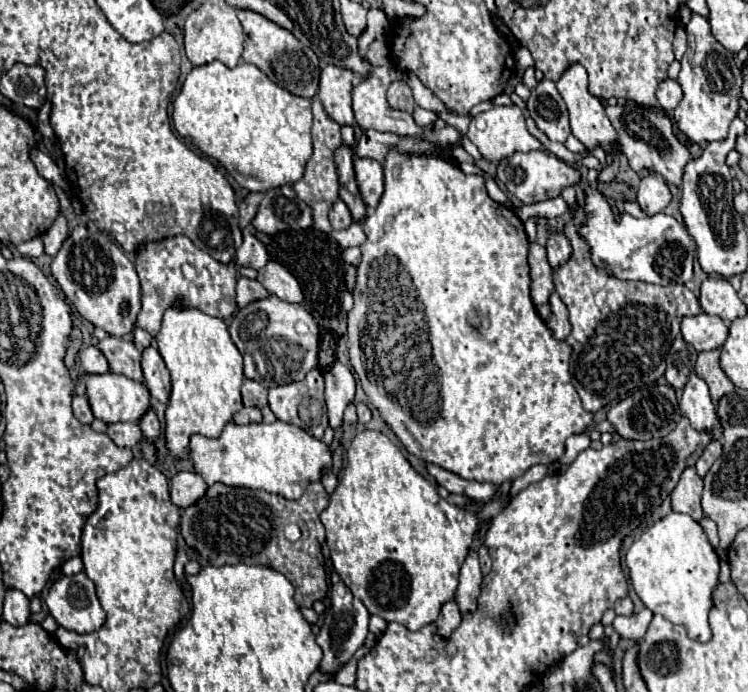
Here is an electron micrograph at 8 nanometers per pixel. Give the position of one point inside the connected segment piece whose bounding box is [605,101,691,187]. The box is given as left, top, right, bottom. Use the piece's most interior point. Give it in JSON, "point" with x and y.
{"point":[640,145]}

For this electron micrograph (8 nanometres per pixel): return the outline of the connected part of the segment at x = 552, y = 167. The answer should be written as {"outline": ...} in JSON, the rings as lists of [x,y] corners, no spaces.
{"outline":[[[529,151],[529,153],[513,153],[511,157],[499,161],[497,177],[507,187],[507,191],[513,193],[523,203],[537,203],[537,201],[559,197],[565,187],[579,183],[581,173],[579,173],[579,169],[575,169],[569,163],[555,157],[553,153]]]}

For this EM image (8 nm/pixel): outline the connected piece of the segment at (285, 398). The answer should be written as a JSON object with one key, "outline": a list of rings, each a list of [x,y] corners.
{"outline":[[[319,367],[311,369],[311,373],[307,373],[307,377],[303,381],[293,381],[293,383],[287,383],[287,385],[277,385],[277,387],[271,387],[269,389],[269,407],[271,411],[275,413],[275,417],[279,421],[285,421],[285,423],[293,423],[301,429],[305,429],[307,433],[311,433],[313,437],[321,439],[323,437],[323,431],[327,427],[327,417],[325,413],[321,415],[321,423],[319,425],[305,425],[299,417],[299,403],[305,399],[305,393],[315,393],[313,387],[309,387],[309,383],[317,383],[317,401],[321,401],[321,389],[323,389],[323,375],[319,371]]]}

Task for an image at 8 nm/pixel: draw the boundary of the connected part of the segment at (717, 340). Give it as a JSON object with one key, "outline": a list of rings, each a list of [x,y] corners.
{"outline":[[[699,313],[681,321],[681,335],[697,351],[719,349],[727,339],[727,323],[715,315]]]}

